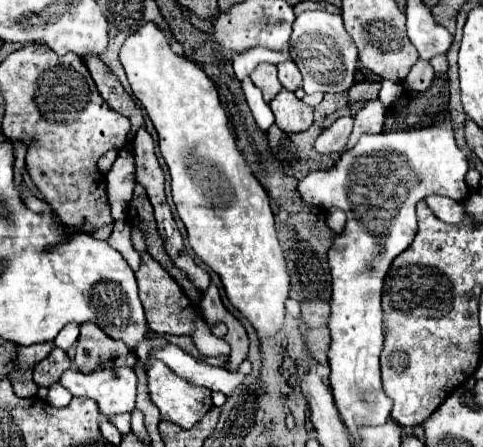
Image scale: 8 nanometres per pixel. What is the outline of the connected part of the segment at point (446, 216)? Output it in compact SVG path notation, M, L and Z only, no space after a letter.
M428 196L426 198L426 204L430 206L430 210L446 224L456 224L464 218L466 210L464 210L464 204L452 200L452 198L446 198L446 196Z

